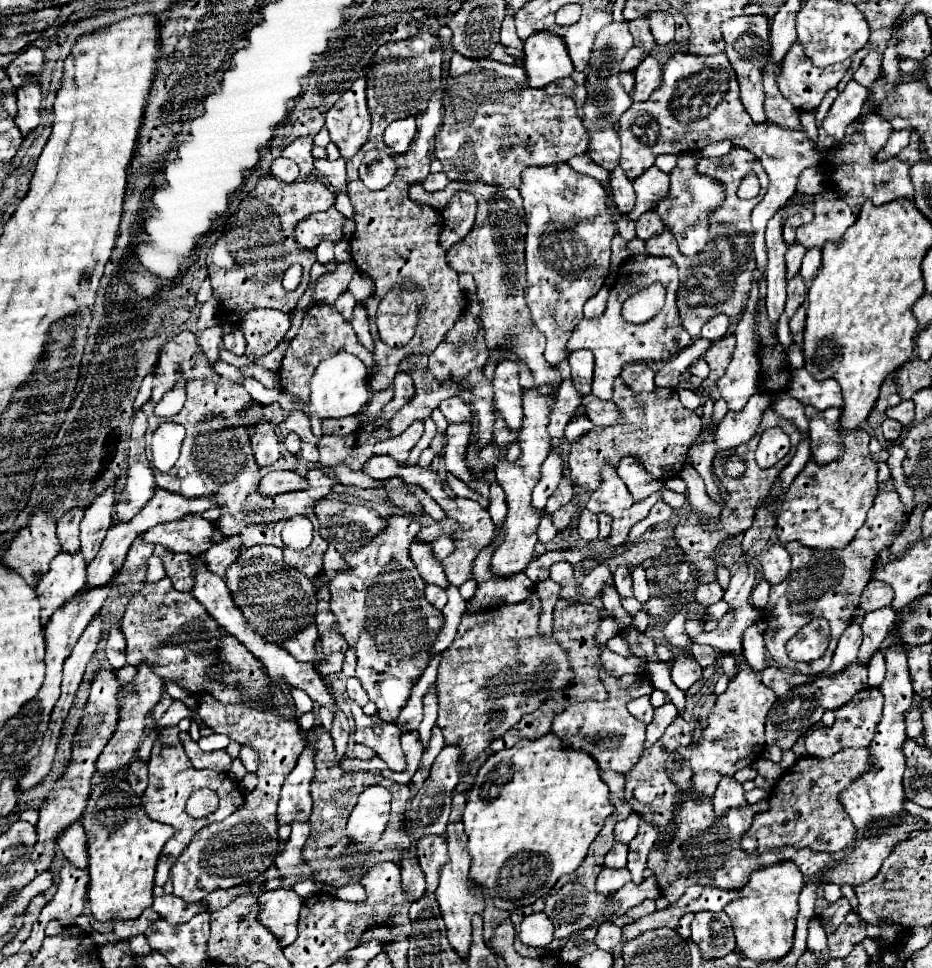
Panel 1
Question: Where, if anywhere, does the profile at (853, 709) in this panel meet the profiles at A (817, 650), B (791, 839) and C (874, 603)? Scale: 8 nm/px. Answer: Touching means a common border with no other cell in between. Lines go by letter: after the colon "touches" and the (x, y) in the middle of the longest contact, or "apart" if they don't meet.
A: apart
B: touches (838, 751)
C: apart

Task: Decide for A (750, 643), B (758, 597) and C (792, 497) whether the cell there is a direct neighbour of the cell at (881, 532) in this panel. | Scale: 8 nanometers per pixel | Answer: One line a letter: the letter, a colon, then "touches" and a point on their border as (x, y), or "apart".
A: touches (764, 644)
B: touches (768, 597)
C: touches (852, 537)

